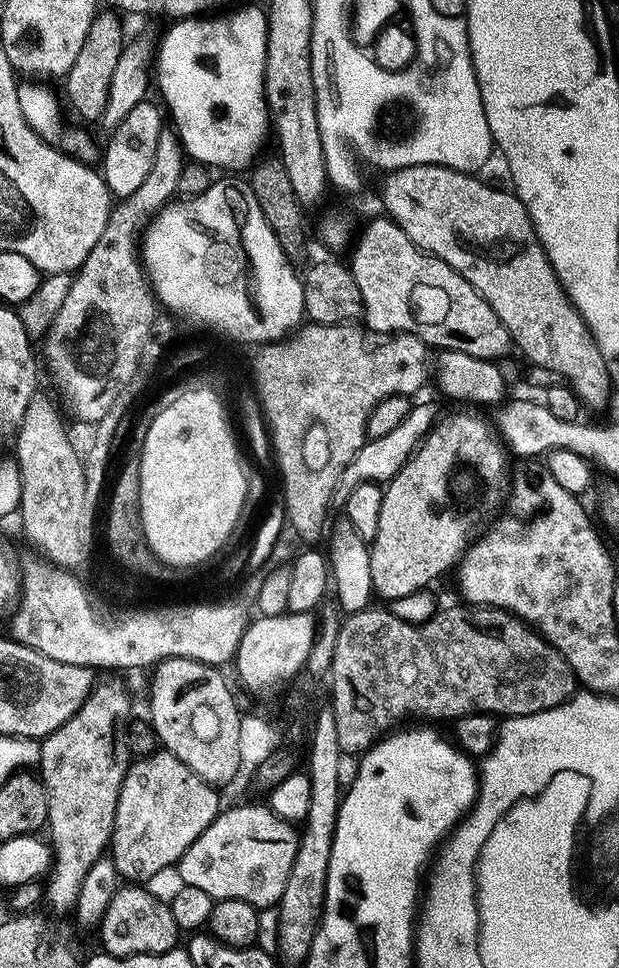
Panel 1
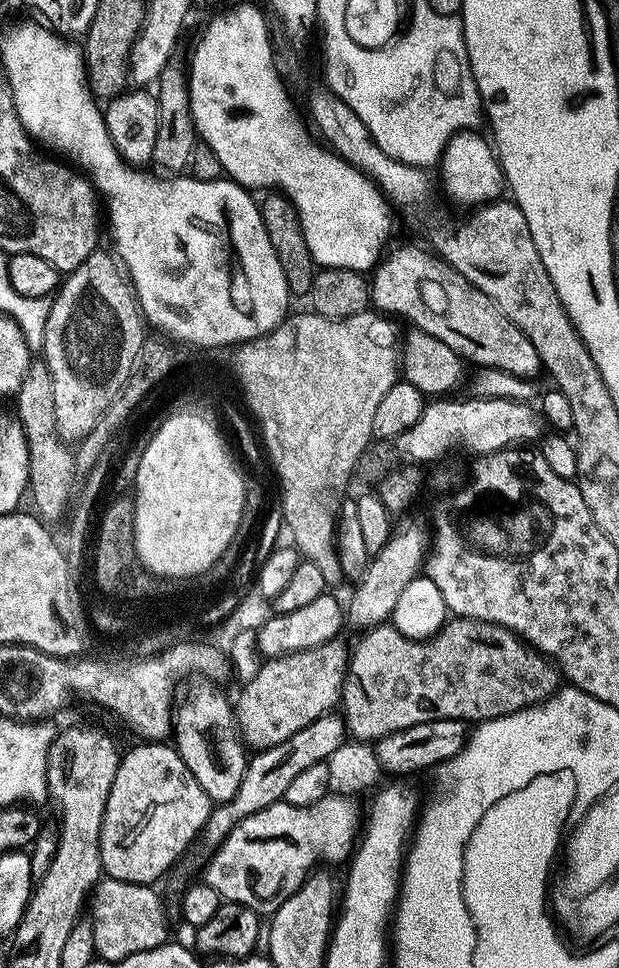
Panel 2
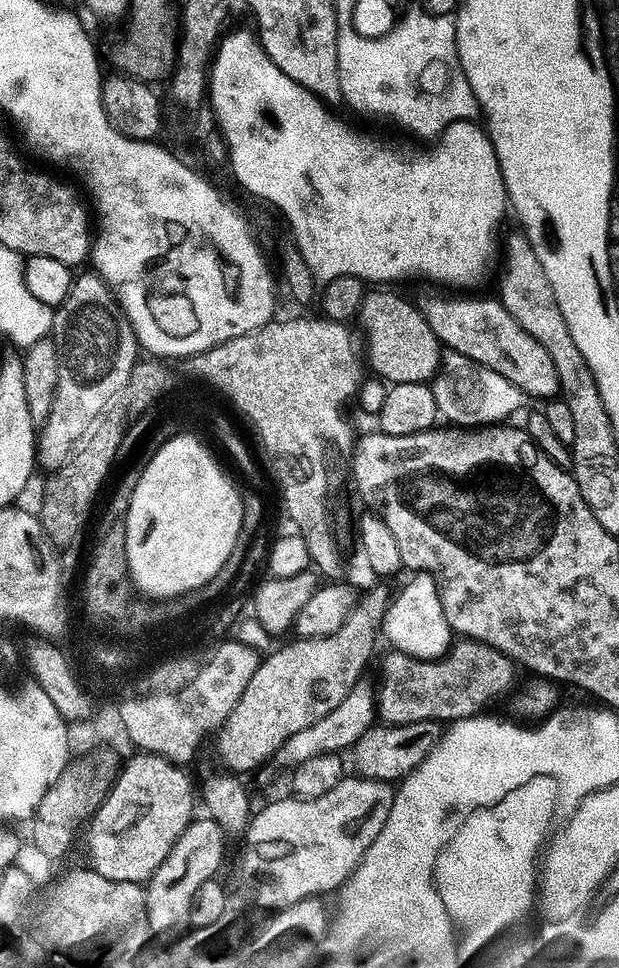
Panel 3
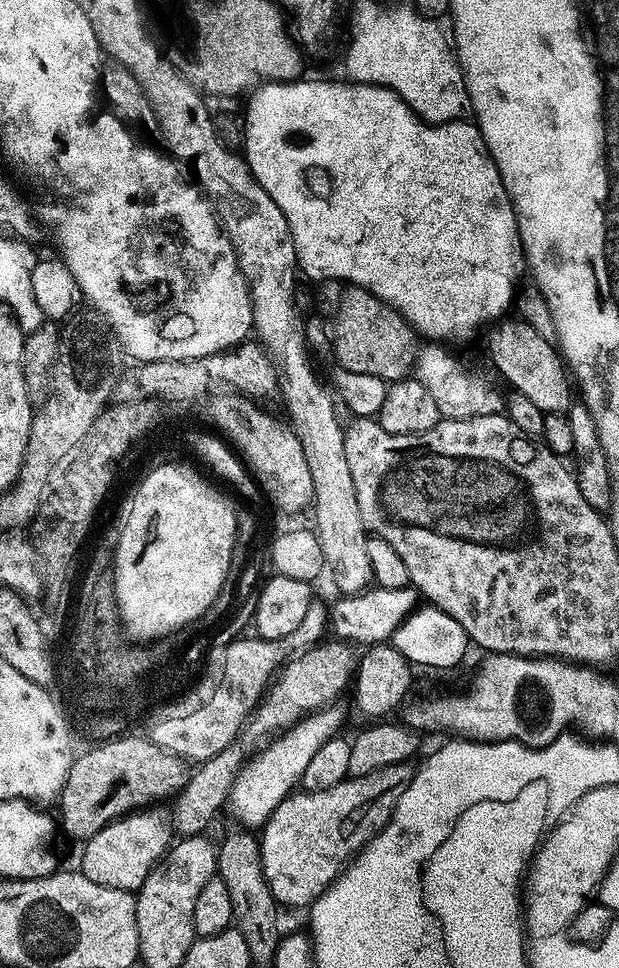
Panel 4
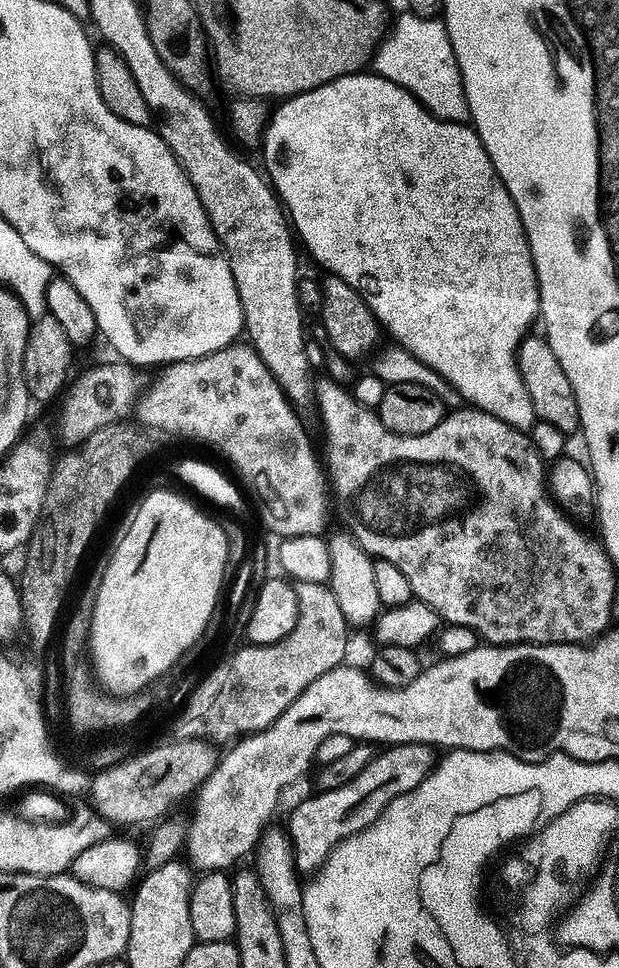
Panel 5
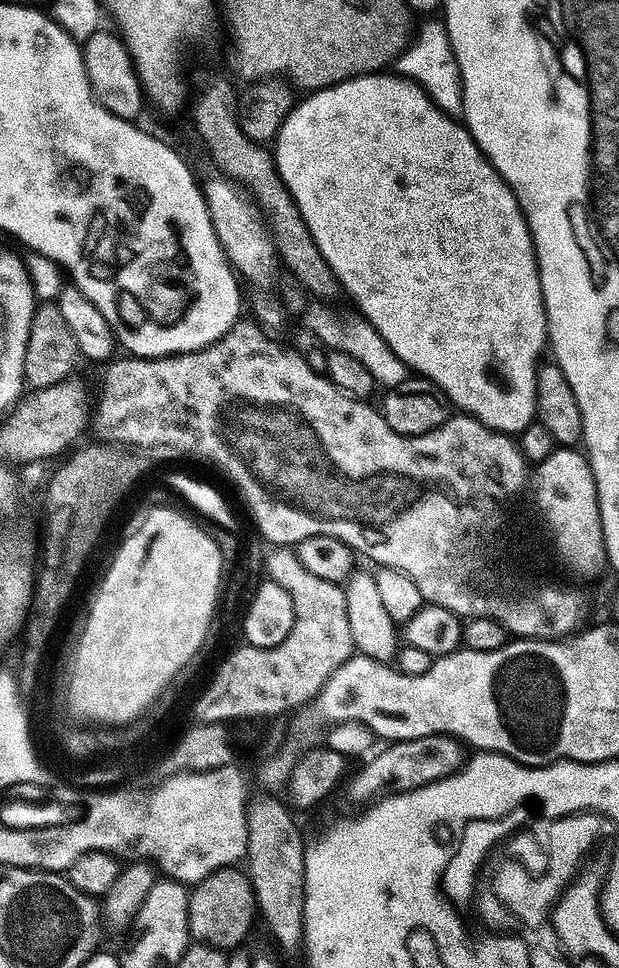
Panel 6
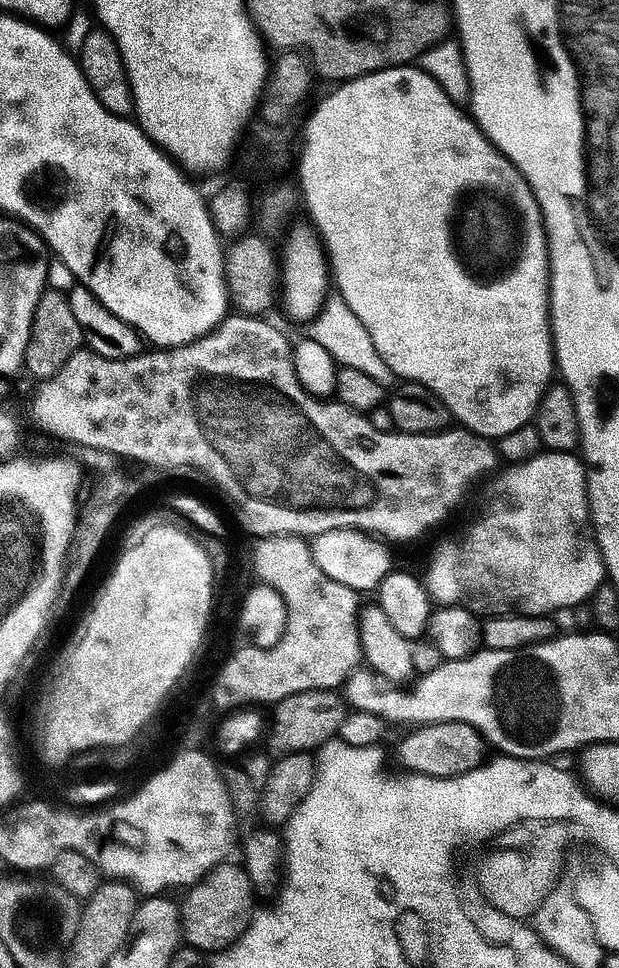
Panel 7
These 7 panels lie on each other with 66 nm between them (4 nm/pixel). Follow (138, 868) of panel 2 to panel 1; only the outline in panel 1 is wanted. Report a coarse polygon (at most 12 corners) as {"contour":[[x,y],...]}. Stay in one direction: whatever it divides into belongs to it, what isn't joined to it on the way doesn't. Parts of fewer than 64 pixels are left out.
{"contour":[[160,750],[126,774],[110,859],[175,869],[220,817],[213,785]]}

